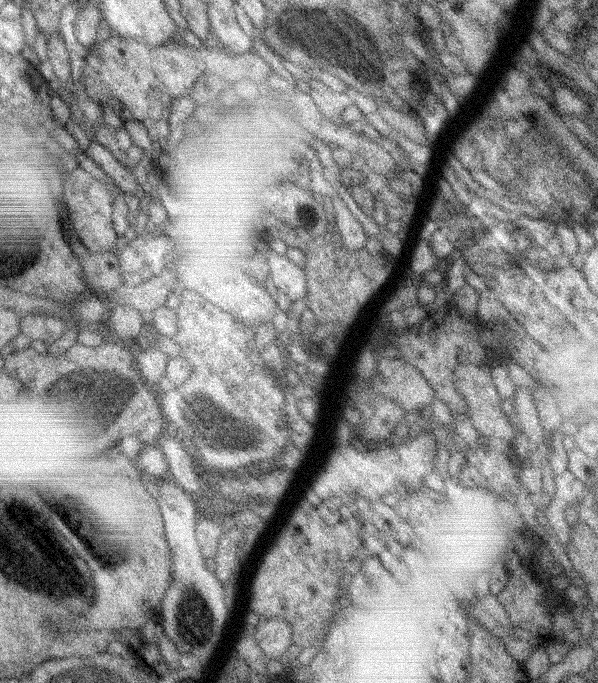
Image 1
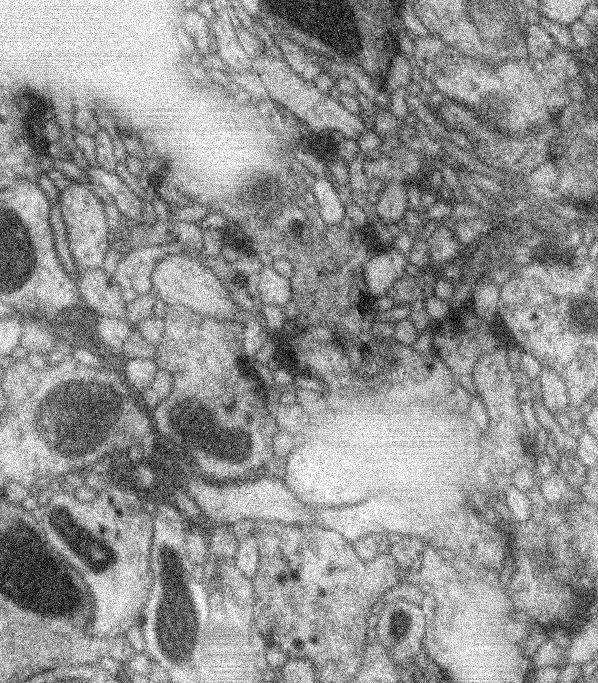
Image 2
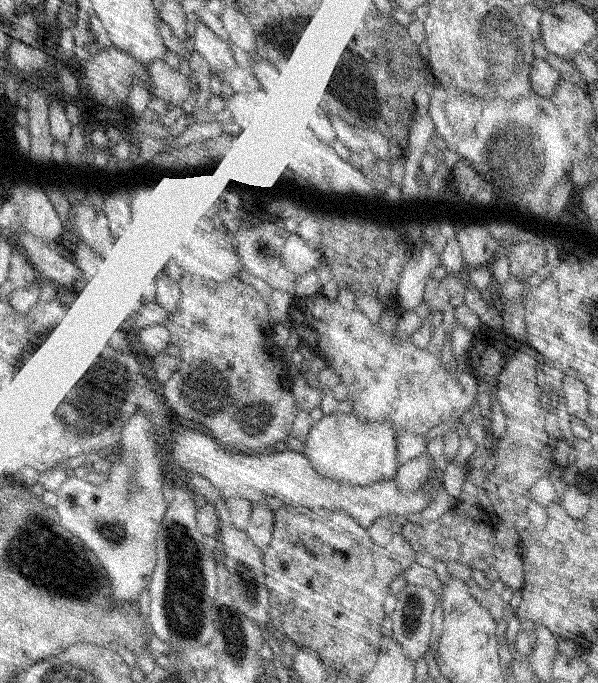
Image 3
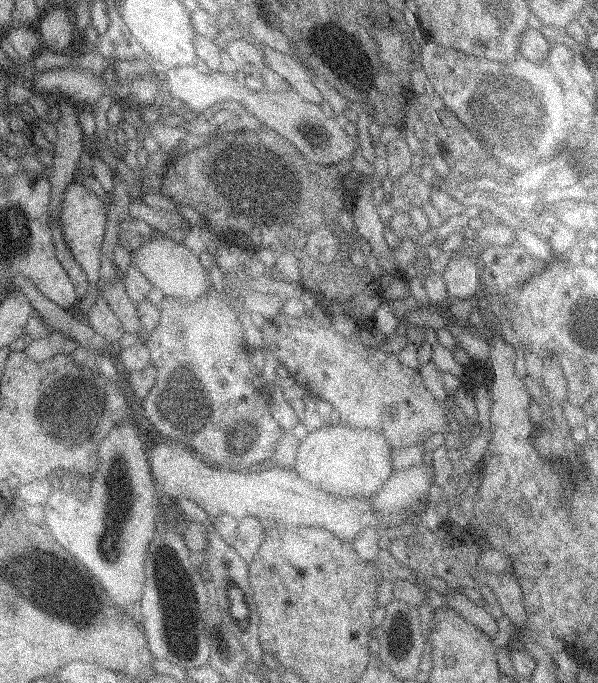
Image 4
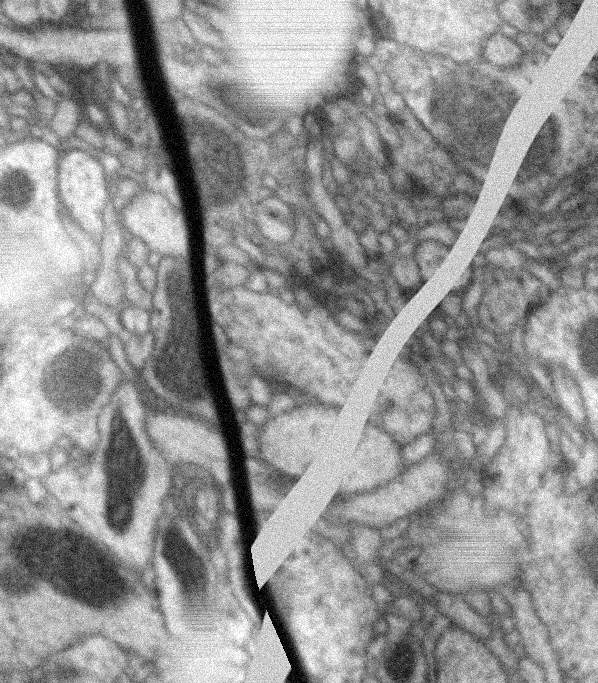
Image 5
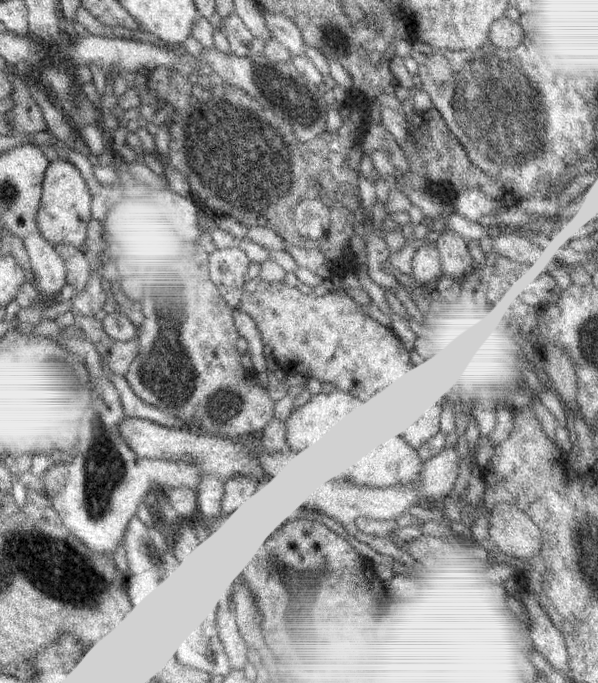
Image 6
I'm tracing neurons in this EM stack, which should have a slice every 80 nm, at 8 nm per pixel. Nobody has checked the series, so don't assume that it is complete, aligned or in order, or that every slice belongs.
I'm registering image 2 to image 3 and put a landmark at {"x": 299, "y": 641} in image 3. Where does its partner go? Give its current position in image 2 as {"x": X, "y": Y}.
{"x": 287, "y": 659}

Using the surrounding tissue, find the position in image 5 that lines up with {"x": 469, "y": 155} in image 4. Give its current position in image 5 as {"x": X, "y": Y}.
{"x": 440, "y": 163}

